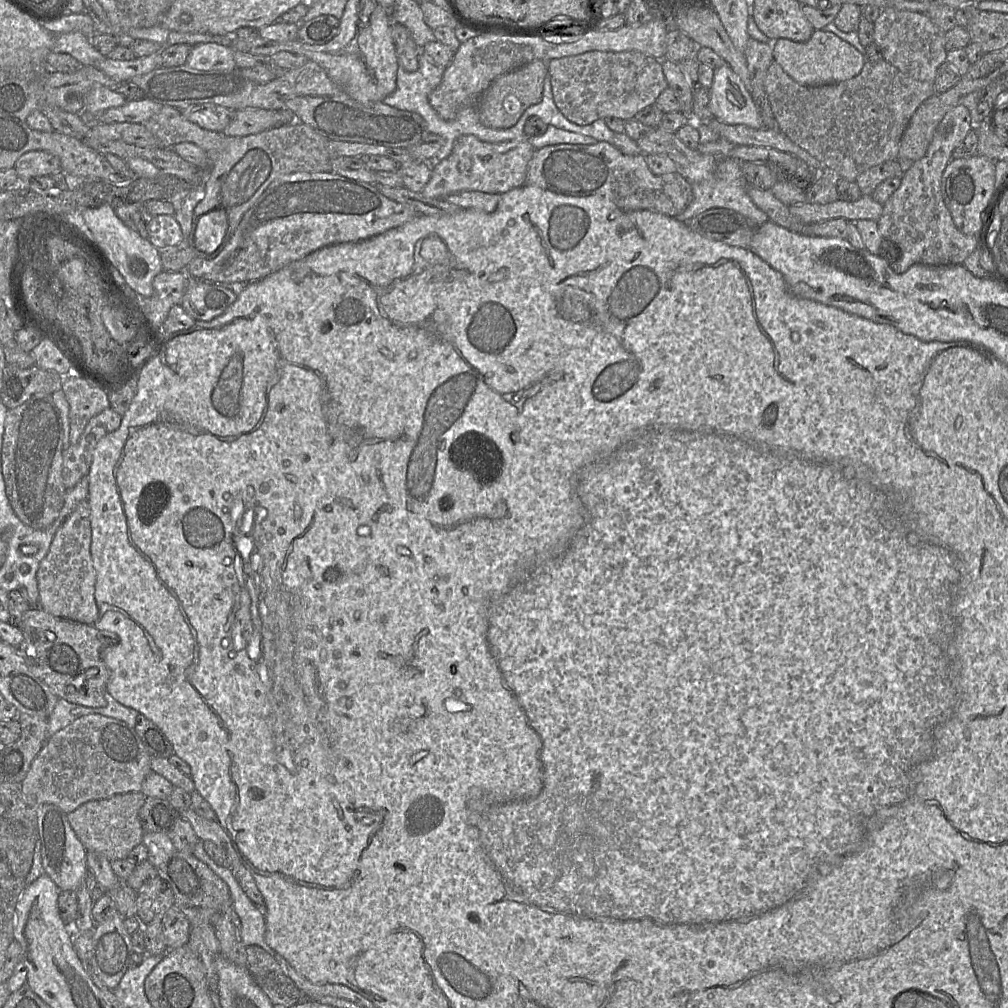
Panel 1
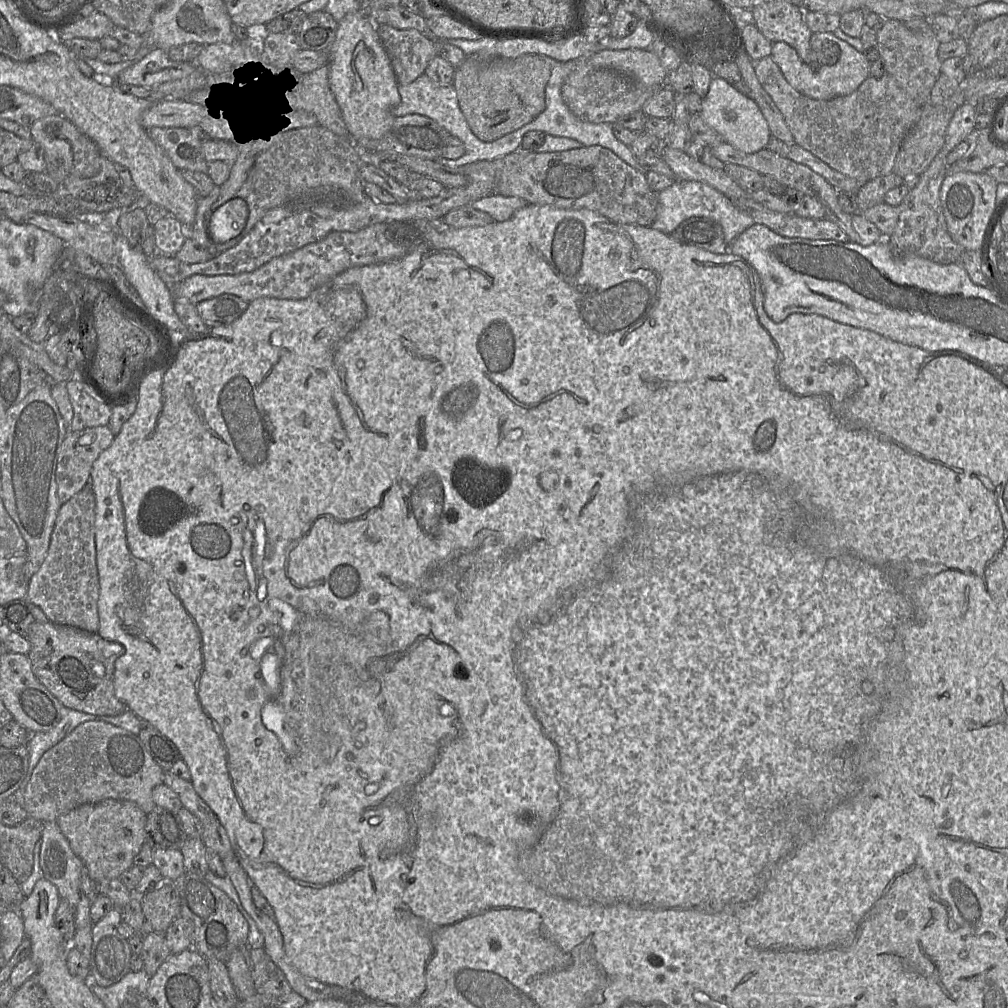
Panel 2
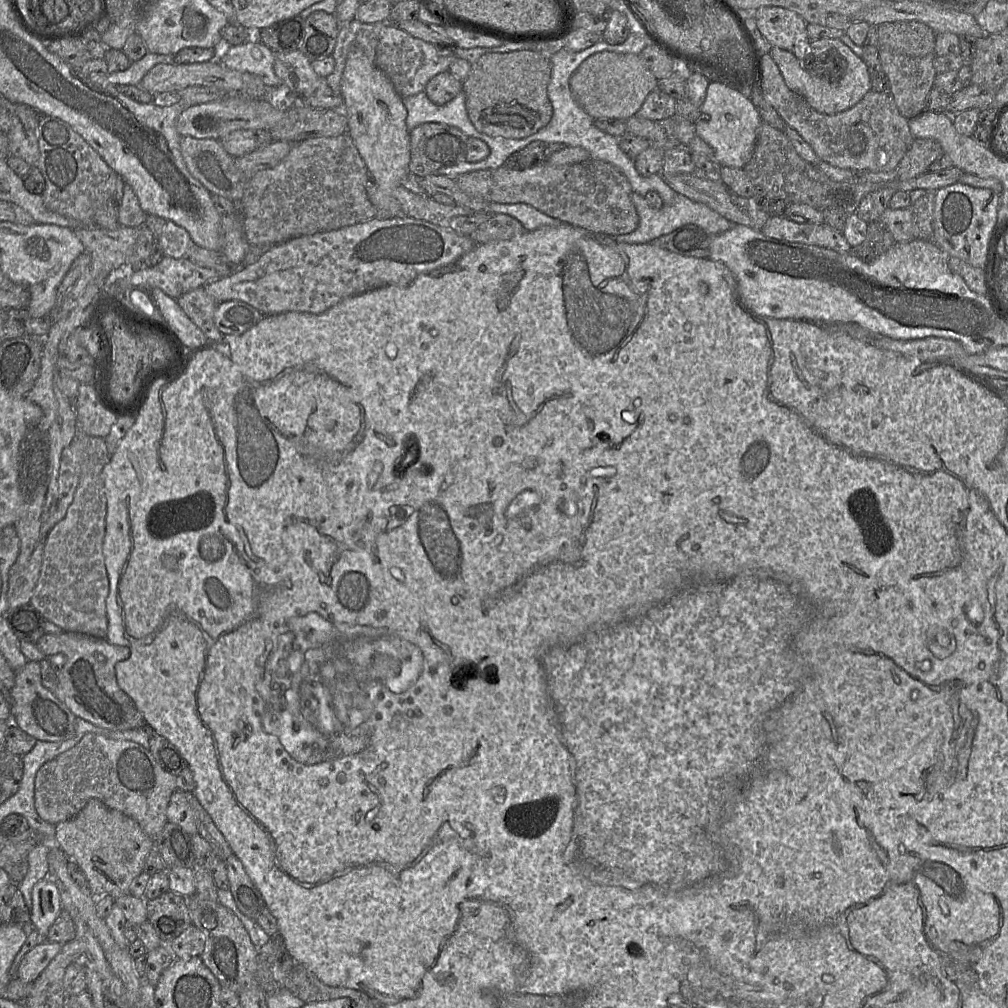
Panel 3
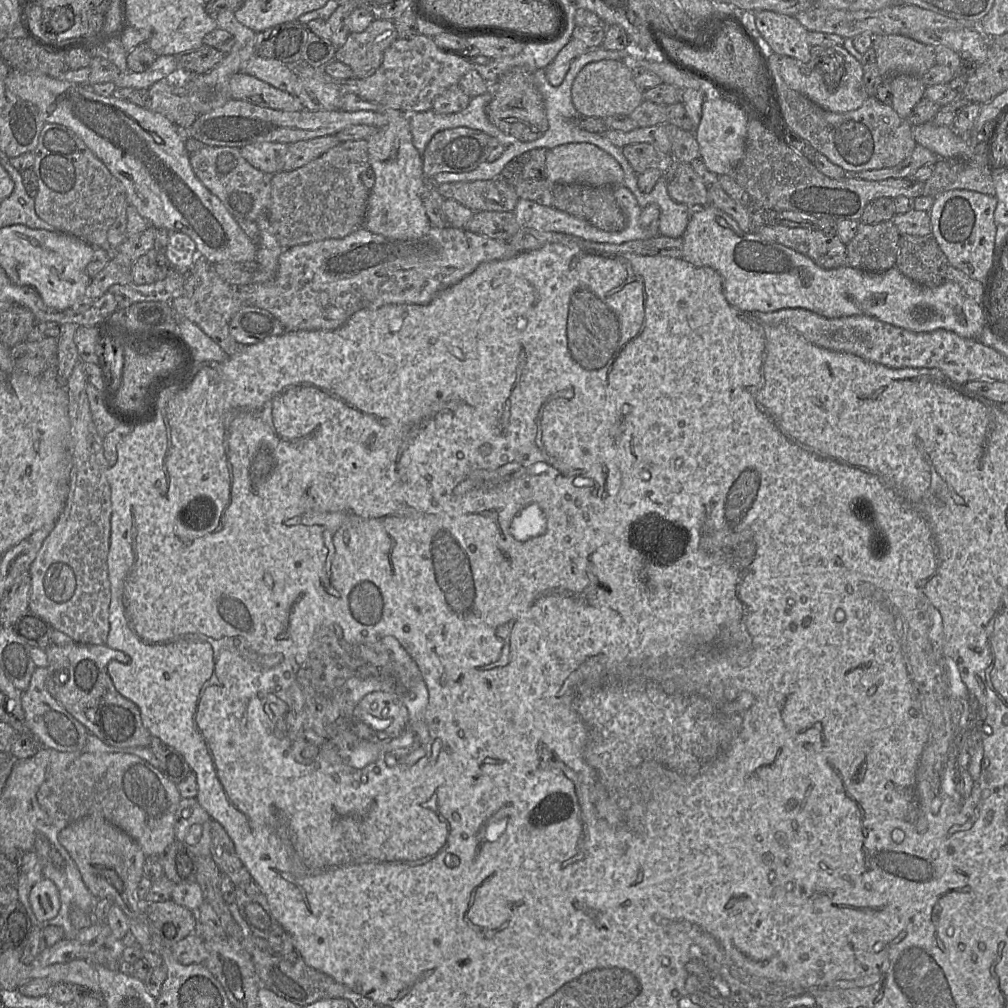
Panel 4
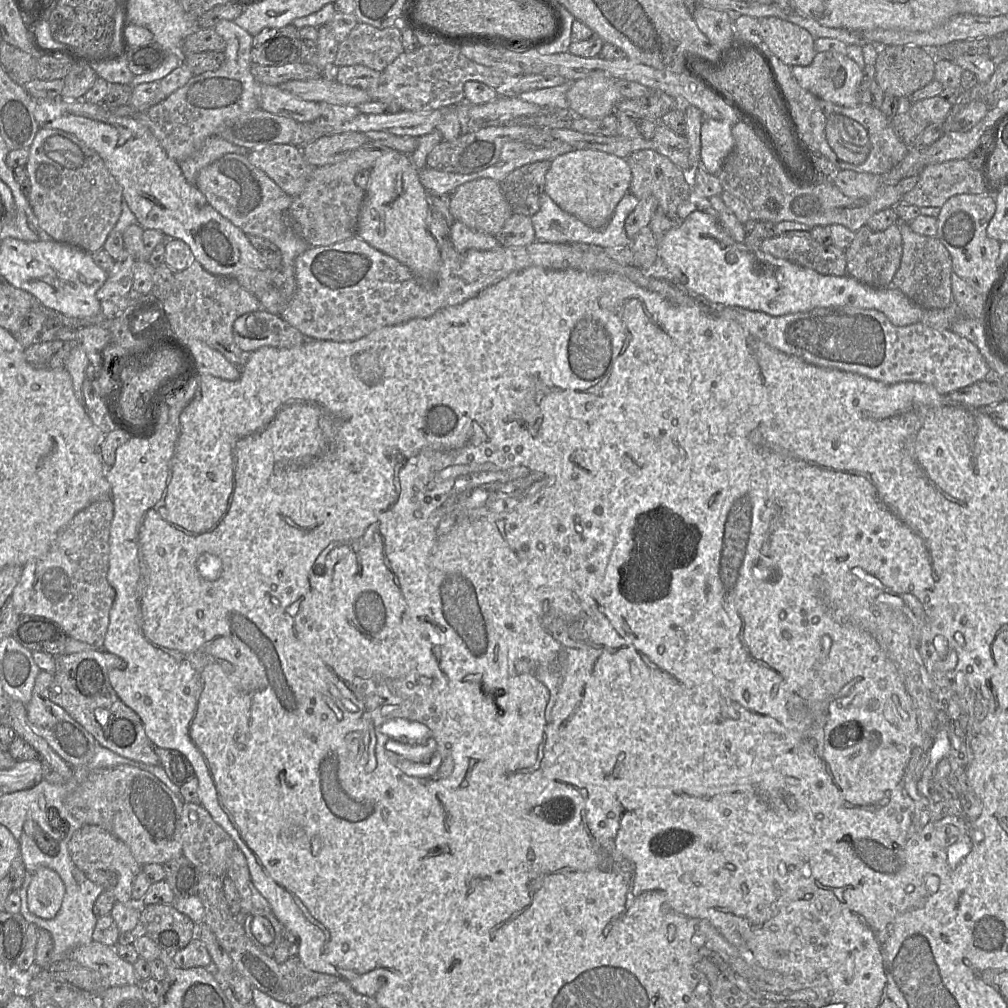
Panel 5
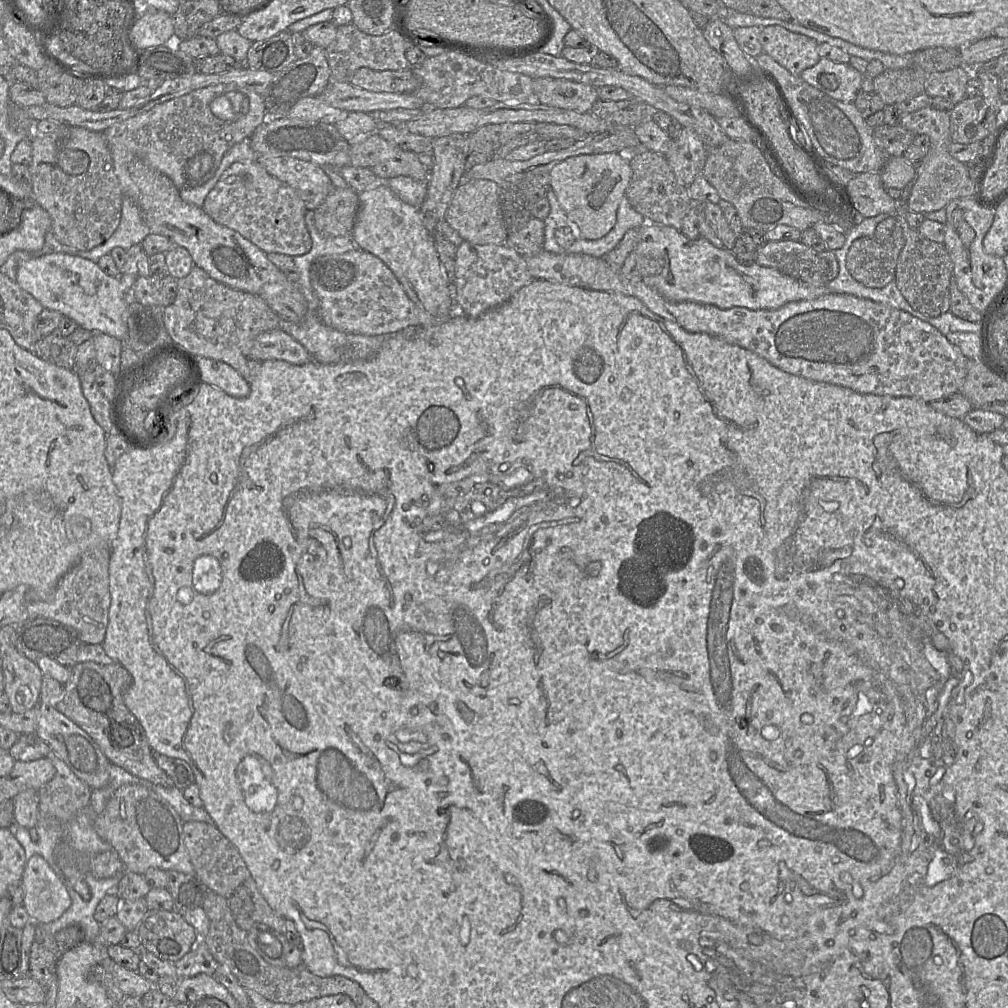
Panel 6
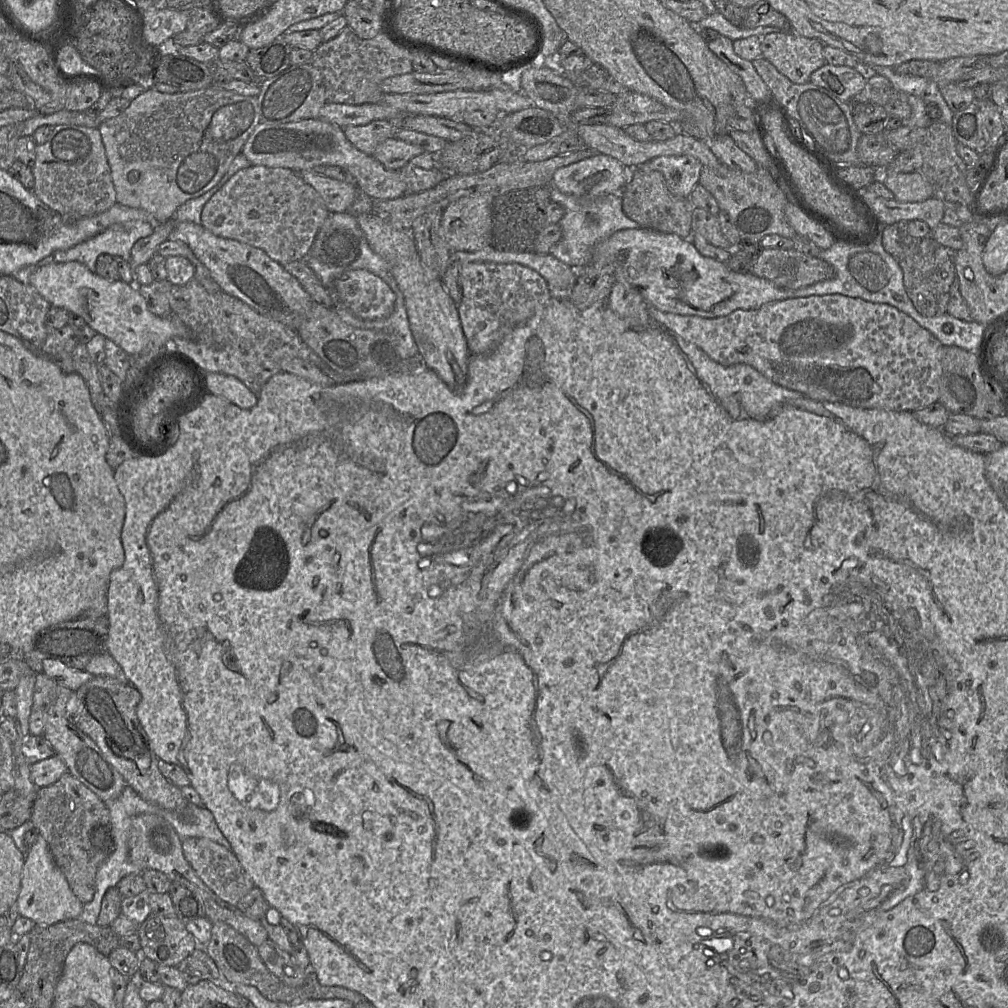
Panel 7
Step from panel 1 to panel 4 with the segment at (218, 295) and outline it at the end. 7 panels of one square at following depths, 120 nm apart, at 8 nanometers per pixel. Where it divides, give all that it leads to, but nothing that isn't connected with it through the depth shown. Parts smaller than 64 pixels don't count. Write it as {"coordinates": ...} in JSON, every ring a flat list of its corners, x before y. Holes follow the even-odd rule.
{"coordinates":[[243,305,229,323,230,334,239,345,256,344,266,337,281,335,286,330,269,311,254,305]]}

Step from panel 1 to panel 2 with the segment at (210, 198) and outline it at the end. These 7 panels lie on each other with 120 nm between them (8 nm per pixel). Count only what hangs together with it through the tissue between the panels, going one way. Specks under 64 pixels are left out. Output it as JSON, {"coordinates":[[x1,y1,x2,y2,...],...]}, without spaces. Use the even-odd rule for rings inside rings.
{"coordinates":[[319,125,292,129,241,144,228,179,218,187,219,195,215,202,226,205,212,213,209,223,209,236,216,244,216,251,226,251,237,245,266,212,305,191,322,186,337,186,348,192,362,193,364,181,360,177,361,164,362,152,351,138,339,136]]}

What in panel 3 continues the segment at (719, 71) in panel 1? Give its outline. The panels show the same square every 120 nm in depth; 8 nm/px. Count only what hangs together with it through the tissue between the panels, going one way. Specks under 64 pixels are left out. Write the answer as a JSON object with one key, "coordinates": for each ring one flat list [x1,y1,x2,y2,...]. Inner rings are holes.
{"coordinates":[[710,82,695,124,695,132,696,136,714,149,719,166,743,168,753,155,761,123,758,109,743,91]]}

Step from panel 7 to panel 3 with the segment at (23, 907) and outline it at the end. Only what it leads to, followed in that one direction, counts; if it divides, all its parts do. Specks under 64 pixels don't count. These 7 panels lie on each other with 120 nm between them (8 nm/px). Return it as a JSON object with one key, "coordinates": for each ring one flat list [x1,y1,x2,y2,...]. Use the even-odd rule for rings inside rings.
{"coordinates":[[50,879,38,881,32,889,31,925,42,940,46,940,48,931,62,910,61,898,57,886]]}

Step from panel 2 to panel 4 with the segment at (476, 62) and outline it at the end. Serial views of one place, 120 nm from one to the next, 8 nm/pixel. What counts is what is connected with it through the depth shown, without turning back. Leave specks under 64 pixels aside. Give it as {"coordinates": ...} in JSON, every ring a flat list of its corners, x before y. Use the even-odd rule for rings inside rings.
{"coordinates":[[515,66,492,83,490,91,492,100,486,108,486,113,490,122,502,132,522,142,530,142,542,137,548,130,544,101,533,83,531,71]]}

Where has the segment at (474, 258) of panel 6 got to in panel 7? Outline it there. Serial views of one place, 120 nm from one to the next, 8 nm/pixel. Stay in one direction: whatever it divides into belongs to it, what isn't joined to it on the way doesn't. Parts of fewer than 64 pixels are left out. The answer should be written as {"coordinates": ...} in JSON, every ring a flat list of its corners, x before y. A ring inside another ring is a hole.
{"coordinates":[[463,263,460,276,463,297,457,310,472,355,493,351,507,334,541,314,552,298,545,279,535,270,517,263]]}

